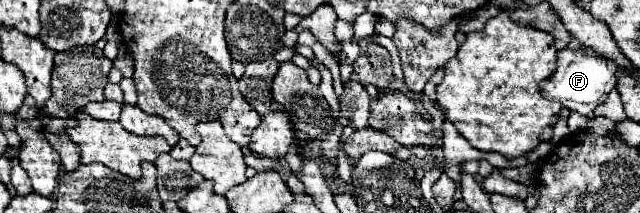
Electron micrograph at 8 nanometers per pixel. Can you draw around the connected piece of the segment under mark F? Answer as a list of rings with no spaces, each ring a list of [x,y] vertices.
[[[566,47],[566,49],[558,51],[556,73],[552,75],[552,79],[546,79],[544,83],[540,83],[540,91],[546,99],[560,101],[562,107],[566,107],[568,111],[578,111],[588,117],[594,113],[594,109],[598,105],[606,103],[608,93],[616,85],[616,73],[618,73],[618,65],[614,61],[608,61],[606,57],[598,55],[596,51],[586,49],[586,47],[578,47],[578,49]]]

